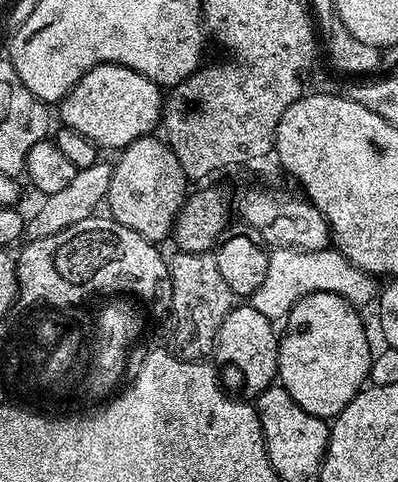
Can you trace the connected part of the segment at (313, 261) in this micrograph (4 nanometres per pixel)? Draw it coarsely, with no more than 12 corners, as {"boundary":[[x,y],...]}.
{"boundary":[[335,248],[275,249],[250,303],[273,321],[308,293],[359,307],[379,282]]}

